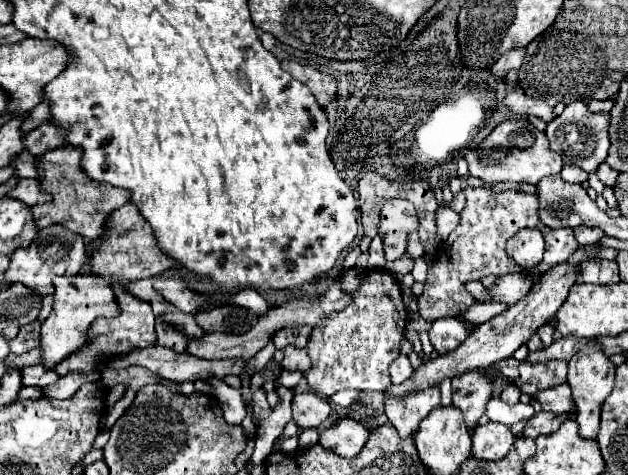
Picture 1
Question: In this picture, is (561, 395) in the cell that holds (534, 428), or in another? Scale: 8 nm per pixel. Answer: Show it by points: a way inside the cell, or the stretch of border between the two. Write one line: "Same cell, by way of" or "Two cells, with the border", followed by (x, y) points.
Two cells, with the border (543, 411), (548, 411), (548, 413), (557, 413), (558, 415), (562, 415), (562, 413), (566, 413), (569, 415)

